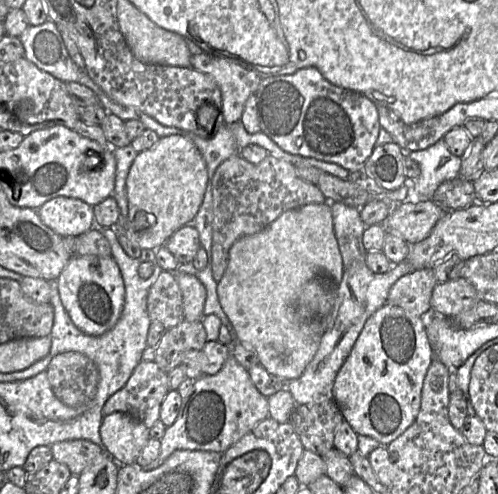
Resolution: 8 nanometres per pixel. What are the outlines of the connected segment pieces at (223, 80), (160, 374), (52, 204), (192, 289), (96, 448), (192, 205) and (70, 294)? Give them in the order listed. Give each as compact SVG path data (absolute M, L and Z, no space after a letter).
M206 52L192 55L191 66L211 76L220 88L225 123L239 121L247 99L255 94L263 77L234 60Z
M141 361L126 384L105 402L102 408L103 417L113 412L123 412L150 429L160 419L161 405L169 391L168 373L162 371L154 361Z
M54 197L37 209L37 215L61 237L77 237L95 227L93 207L73 197Z
M176 273L175 279L183 297L184 319L202 321L207 295L205 286L196 276L186 273Z
M85 439L56 442L51 451L53 459L66 465L74 475L80 475L103 455L99 445Z
M181 135L160 138L150 149L138 152L126 179L128 216L124 233L141 249L158 249L179 228L189 225L195 218L203 201L207 185L206 163L192 140Z
M72 255L57 278L61 302L74 325L83 333L98 336L118 321L125 299L119 267L112 256Z

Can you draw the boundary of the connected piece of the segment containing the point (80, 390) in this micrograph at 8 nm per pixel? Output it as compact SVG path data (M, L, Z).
M68 351L57 354L50 361L46 372L55 396L67 406L81 406L96 395L99 370L82 353Z

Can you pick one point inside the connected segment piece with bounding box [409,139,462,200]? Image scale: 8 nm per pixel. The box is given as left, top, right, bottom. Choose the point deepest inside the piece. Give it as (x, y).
(437, 164)

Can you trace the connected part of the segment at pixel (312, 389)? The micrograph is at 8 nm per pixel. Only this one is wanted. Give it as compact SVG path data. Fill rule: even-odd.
M330 202L334 233L343 262L343 277L338 291L338 311L332 327L323 332L313 359L296 379L285 380L285 387L292 394L296 405L323 402L332 396L335 378L359 338L367 319L387 303L391 287L401 277L414 269L407 262L393 265L383 274L373 273L366 265L367 251L363 245L366 225L360 217L360 208L341 202Z

